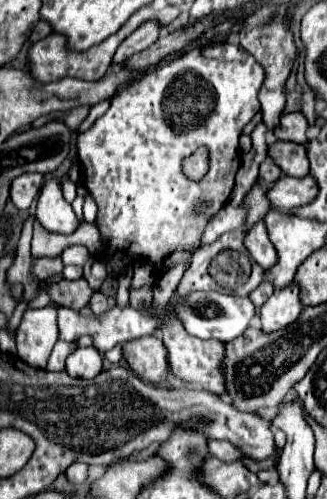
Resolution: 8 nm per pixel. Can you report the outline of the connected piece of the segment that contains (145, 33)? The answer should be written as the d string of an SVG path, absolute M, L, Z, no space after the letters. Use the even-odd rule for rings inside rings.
M144 21L134 33L130 33L120 47L116 49L116 55L112 59L112 63L122 65L130 55L148 49L156 39L160 37L160 25L156 21Z

